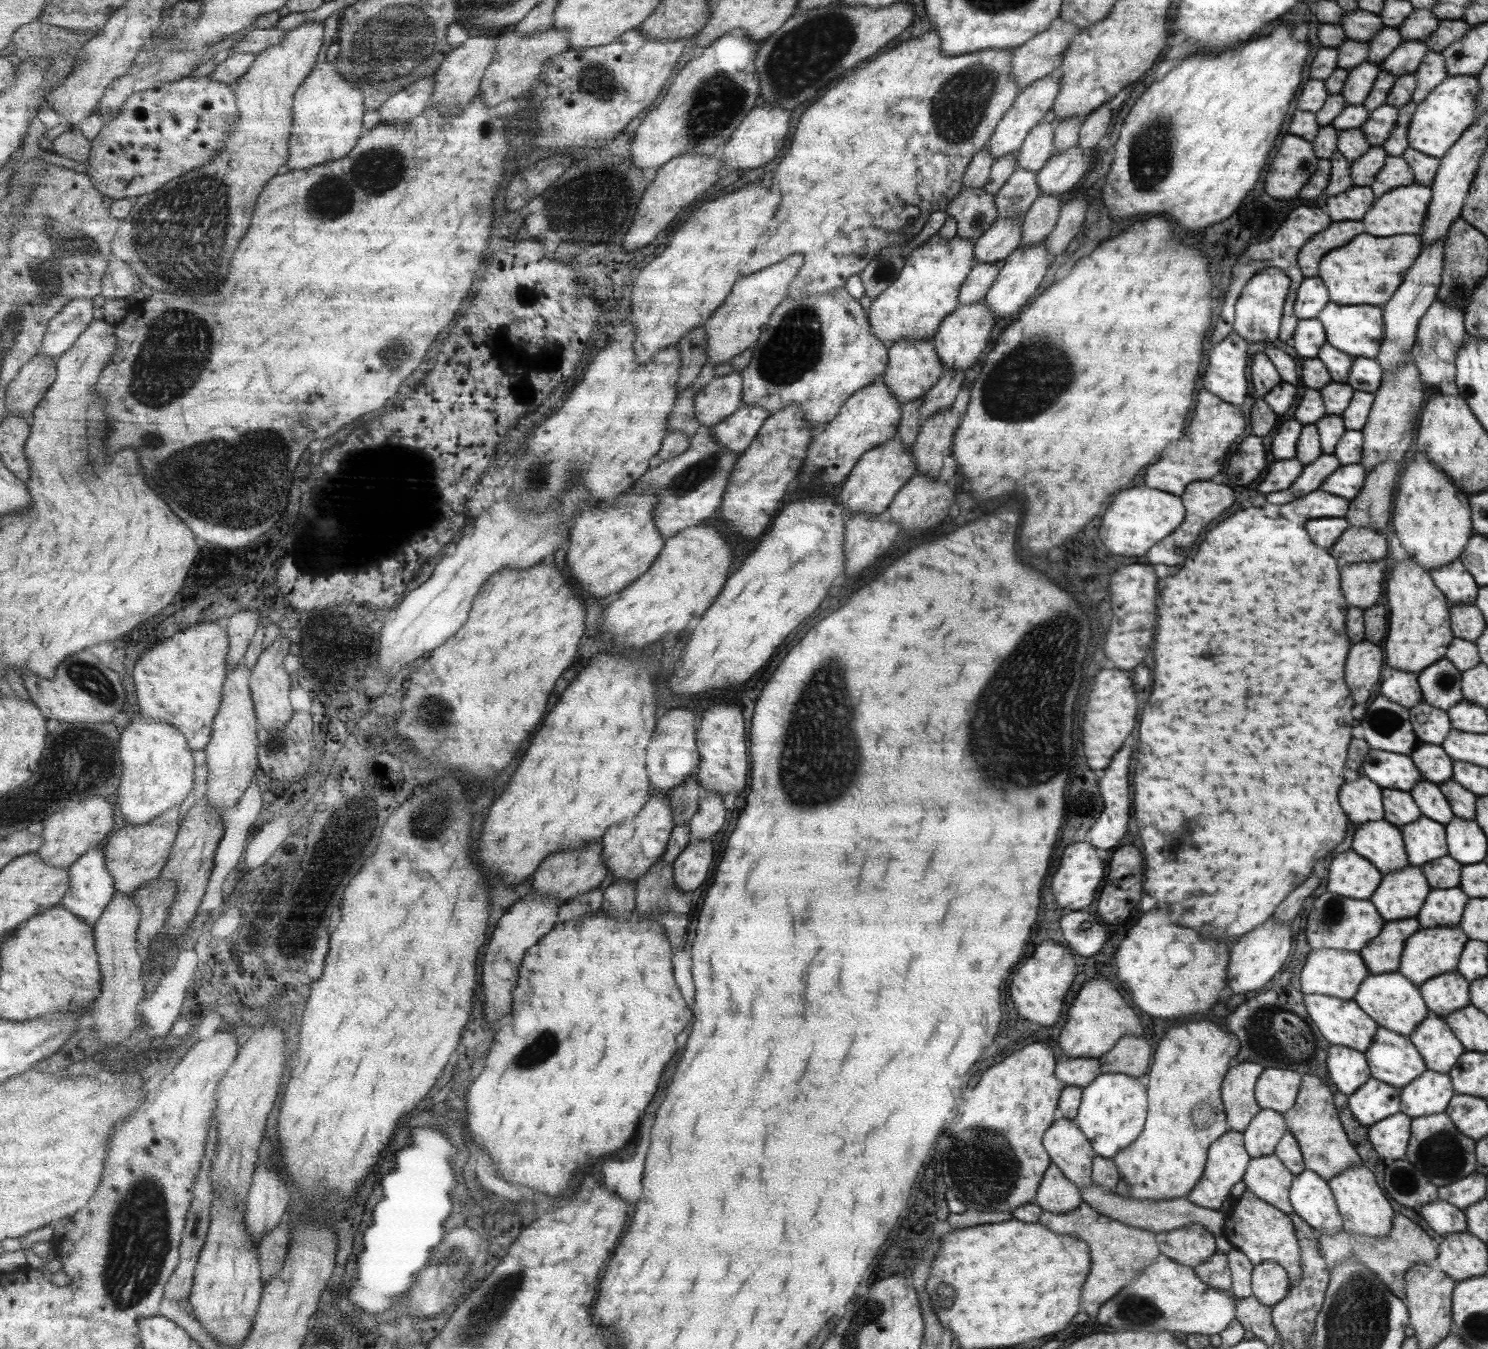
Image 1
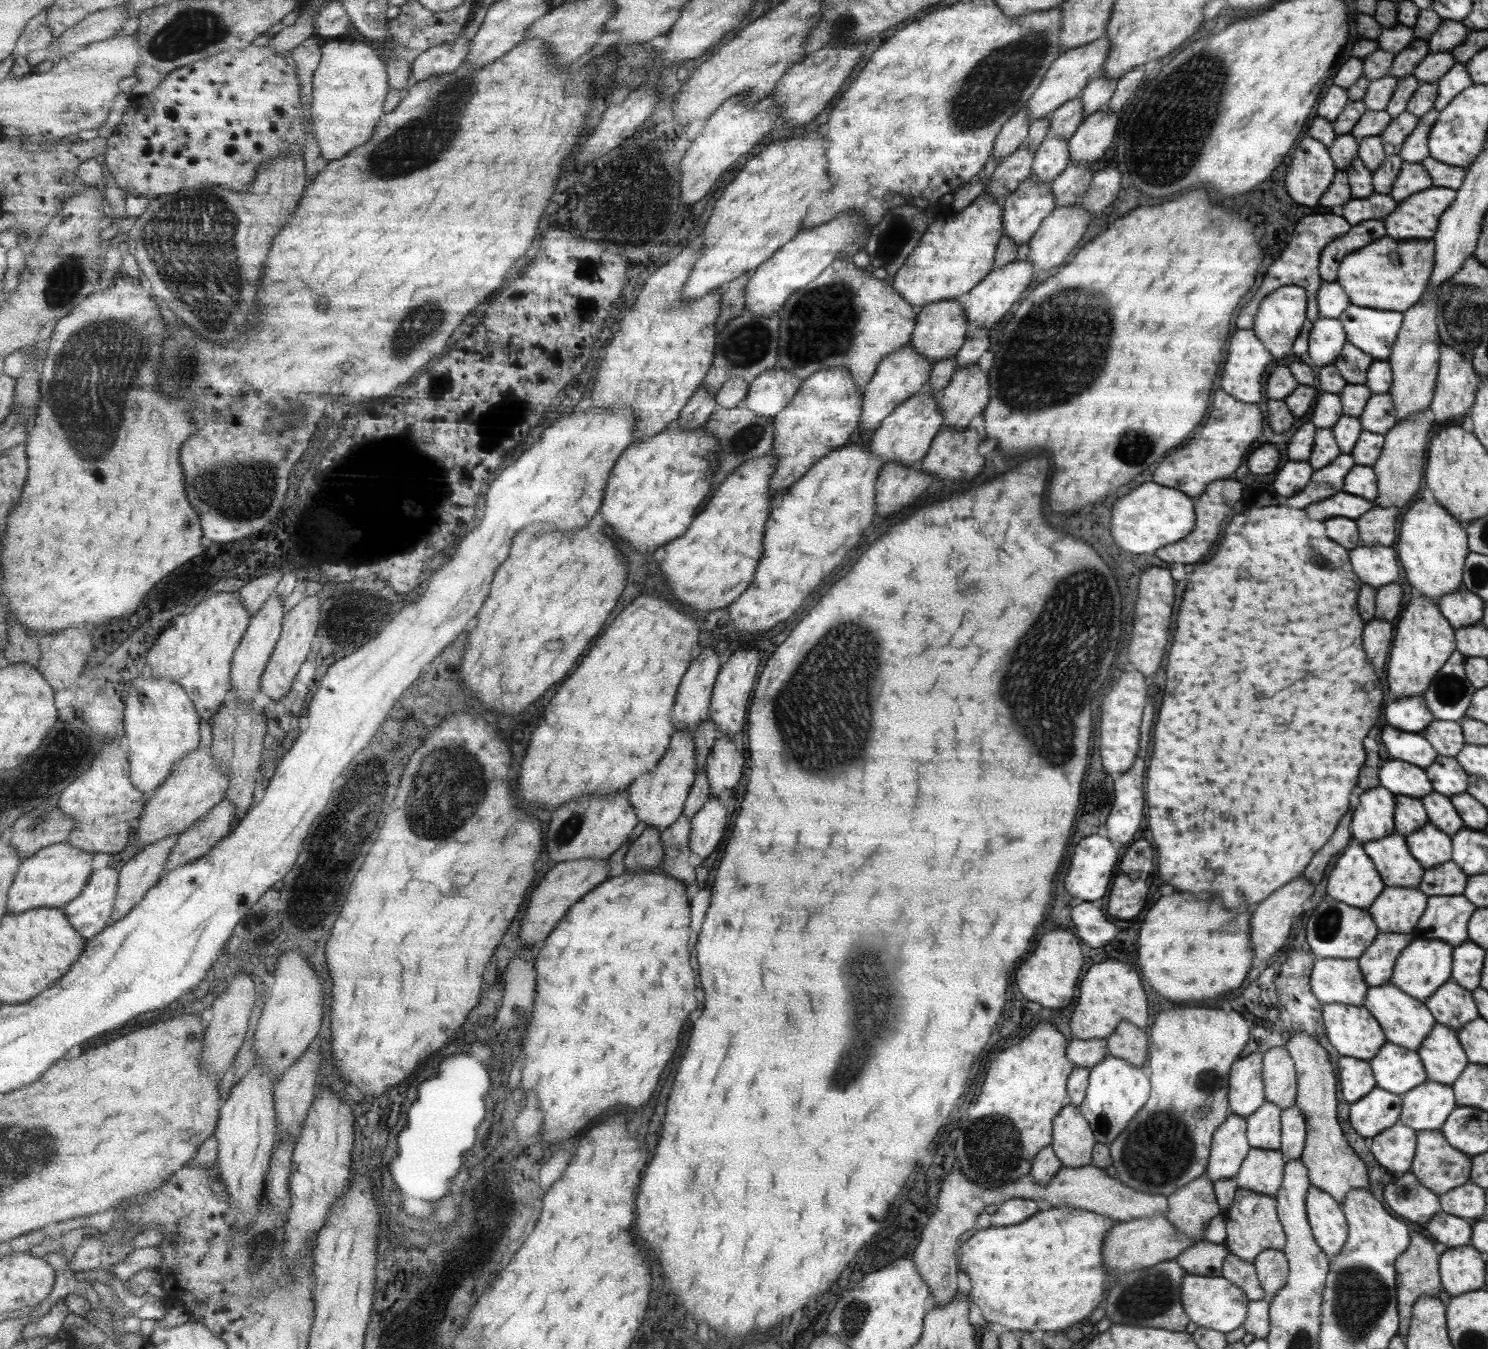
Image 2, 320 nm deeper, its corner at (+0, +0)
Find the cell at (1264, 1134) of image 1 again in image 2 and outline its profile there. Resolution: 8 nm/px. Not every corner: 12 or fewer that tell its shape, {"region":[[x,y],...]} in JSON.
{"region":[[1265,1100],[1245,1118],[1253,1149],[1280,1150],[1282,1111]]}

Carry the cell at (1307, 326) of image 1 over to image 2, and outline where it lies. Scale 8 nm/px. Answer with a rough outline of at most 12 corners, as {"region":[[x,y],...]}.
{"region":[[1319,317],[1308,338],[1314,369],[1333,363],[1345,343],[1339,319]]}

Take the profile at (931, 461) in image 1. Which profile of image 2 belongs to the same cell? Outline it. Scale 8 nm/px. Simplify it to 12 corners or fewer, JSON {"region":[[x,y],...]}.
{"region":[[976,362],[953,371],[935,399],[943,427],[961,431],[990,400]]}

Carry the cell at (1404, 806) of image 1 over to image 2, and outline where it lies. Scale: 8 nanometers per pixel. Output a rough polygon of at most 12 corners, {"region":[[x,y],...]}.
{"region":[[1396,795],[1395,832],[1411,834],[1428,822],[1420,799]]}

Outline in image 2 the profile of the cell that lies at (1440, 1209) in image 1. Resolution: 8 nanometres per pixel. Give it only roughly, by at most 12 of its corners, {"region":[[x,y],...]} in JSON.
{"region":[[1443,1211],[1425,1228],[1447,1249],[1469,1244],[1471,1226]]}

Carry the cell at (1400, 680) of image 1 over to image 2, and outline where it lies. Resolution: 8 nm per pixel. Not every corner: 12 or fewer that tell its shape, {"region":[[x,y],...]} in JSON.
{"region":[[1419,696],[1395,698],[1383,710],[1395,729],[1422,734],[1434,719]]}

